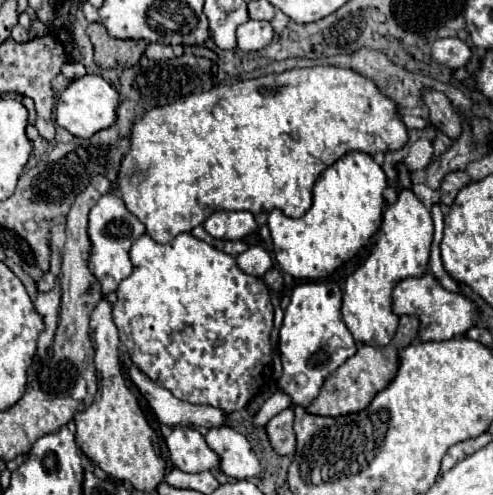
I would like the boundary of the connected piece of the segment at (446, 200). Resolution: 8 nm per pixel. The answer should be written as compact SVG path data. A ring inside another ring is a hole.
M451 172L451 174L447 174L447 176L443 178L443 182L441 182L441 188L439 188L441 202L443 202L445 206L451 206L453 200L455 200L455 196L457 196L457 192L459 192L463 186L467 186L469 182L471 182L471 180L469 180L469 176L467 176L465 172Z

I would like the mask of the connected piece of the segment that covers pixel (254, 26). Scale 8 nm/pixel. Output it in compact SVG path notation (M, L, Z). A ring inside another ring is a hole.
M249 20L237 28L237 46L245 52L265 48L273 38L273 28L269 22Z

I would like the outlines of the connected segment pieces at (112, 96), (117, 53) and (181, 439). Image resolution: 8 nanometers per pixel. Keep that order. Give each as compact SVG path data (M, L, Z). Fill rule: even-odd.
M83 76L79 80L69 82L69 86L61 92L55 110L57 124L69 130L77 138L89 138L95 132L109 128L115 122L117 104L119 104L119 94L109 82L105 82L101 76Z
M99 24L87 26L87 36L95 48L95 62L101 68L131 68L139 62L147 48L145 40L119 40L109 36L107 28Z
M173 428L173 432L167 436L167 448L169 458L175 468L183 472L203 472L203 470L215 470L219 460L217 454L205 444L205 438L193 430L193 428Z

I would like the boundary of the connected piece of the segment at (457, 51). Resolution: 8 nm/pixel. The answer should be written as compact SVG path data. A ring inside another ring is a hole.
M457 37L439 38L431 44L431 60L449 66L451 70L465 66L469 56L471 56L469 46Z

